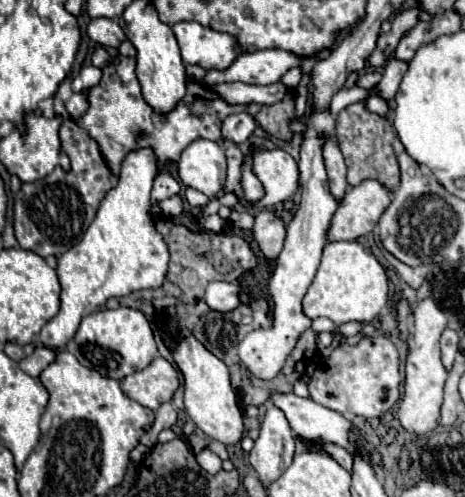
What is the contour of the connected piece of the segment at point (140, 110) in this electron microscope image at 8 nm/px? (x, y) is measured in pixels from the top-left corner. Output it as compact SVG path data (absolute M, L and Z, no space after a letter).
M117 55L109 61L109 65L103 69L101 83L89 89L87 97L89 109L81 119L77 119L77 125L99 143L101 153L105 155L109 169L115 175L119 173L123 157L131 149L139 149L139 145L155 145L155 153L159 153L159 165L163 167L165 161L177 161L181 151L197 137L219 141L221 123L225 117L245 111L243 105L227 105L227 101L223 101L213 89L207 89L203 83L189 79L183 101L179 101L175 113L167 113L167 121L163 121L163 117L157 115L141 97L139 81L135 75L135 59L123 55Z

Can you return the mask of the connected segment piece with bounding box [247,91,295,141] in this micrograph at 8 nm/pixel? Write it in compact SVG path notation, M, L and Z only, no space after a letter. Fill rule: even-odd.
M287 91L287 95L273 105L259 105L251 103L247 105L247 111L255 117L255 121L273 137L289 141L291 139L291 129L289 121L295 115L295 95L293 91Z

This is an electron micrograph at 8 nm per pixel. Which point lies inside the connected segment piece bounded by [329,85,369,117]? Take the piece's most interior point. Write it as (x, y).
(345, 97)

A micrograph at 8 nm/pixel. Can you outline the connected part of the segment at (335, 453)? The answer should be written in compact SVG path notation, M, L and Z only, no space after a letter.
M323 445L323 449L325 449L339 465L343 465L349 473L353 471L353 457L351 457L345 449L339 449L337 445Z

